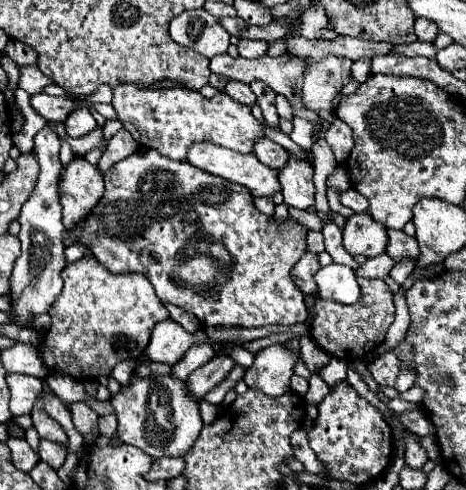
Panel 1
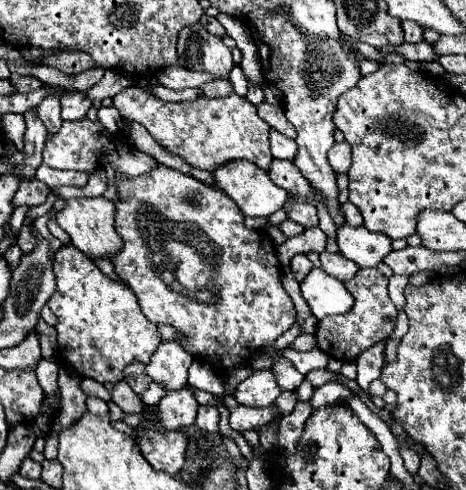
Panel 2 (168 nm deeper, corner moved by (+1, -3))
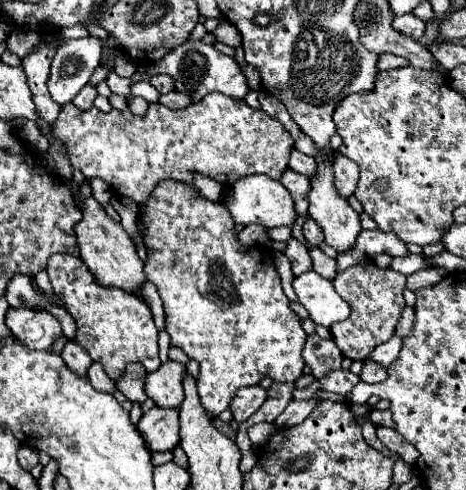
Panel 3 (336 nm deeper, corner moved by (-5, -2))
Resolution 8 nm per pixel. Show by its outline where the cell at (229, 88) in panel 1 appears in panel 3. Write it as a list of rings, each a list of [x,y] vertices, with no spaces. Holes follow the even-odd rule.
[[[170,91],[170,93],[160,95],[158,103],[168,109],[184,109],[190,105],[190,95],[178,95],[178,91]]]

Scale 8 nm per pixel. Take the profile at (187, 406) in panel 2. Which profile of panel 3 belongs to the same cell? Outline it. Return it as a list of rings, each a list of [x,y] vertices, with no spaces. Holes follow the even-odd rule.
[[[152,407],[142,415],[138,431],[148,451],[170,451],[178,445],[178,409],[162,411]]]

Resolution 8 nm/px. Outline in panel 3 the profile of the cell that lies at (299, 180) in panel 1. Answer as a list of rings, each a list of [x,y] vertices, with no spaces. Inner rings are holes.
[[[308,219],[308,221],[304,223],[302,233],[304,233],[304,239],[306,239],[306,243],[308,243],[310,247],[318,247],[318,245],[322,243],[322,231],[318,231],[318,223],[314,223],[312,219]]]

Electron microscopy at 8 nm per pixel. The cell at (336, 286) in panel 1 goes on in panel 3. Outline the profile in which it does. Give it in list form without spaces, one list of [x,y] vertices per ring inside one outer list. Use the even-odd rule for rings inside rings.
[[[308,271],[294,279],[292,283],[298,303],[306,307],[310,319],[316,325],[330,327],[338,321],[344,321],[350,315],[350,307],[346,301],[334,291],[332,281],[320,277],[314,271]]]

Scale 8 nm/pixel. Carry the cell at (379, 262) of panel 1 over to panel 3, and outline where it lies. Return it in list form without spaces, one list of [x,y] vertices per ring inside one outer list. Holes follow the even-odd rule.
[[[318,247],[310,249],[308,253],[310,253],[310,257],[312,257],[314,271],[316,271],[318,275],[326,277],[326,279],[334,279],[334,275],[336,275],[336,261],[334,261],[334,259],[330,259],[328,255],[324,255]]]

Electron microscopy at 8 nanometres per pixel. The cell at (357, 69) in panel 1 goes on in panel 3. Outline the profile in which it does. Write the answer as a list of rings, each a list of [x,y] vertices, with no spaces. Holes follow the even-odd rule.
[[[380,55],[380,69],[394,69],[394,67],[404,67],[408,61],[398,55]]]

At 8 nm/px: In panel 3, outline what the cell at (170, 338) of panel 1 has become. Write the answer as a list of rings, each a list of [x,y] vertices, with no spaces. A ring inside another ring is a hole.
[[[168,361],[160,365],[158,371],[150,373],[144,385],[146,395],[162,409],[176,409],[184,399],[182,391],[182,375],[186,373],[186,365],[178,361]]]

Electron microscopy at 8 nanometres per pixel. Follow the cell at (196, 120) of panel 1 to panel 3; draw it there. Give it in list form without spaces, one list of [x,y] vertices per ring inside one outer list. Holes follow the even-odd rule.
[[[210,93],[206,99],[202,99],[202,103],[178,111],[166,109],[160,103],[150,103],[144,117],[134,117],[127,113],[132,113],[128,107],[122,111],[112,109],[110,113],[102,113],[96,107],[80,111],[76,105],[66,103],[54,123],[54,135],[66,145],[74,169],[80,169],[86,177],[104,179],[116,191],[116,195],[128,197],[138,205],[144,205],[154,193],[156,185],[166,179],[194,187],[196,171],[228,187],[238,179],[254,173],[264,173],[272,179],[280,179],[288,169],[288,159],[294,149],[294,139],[290,133],[268,113],[250,109],[244,101],[234,103],[234,99],[226,99],[226,95],[218,93]]]

